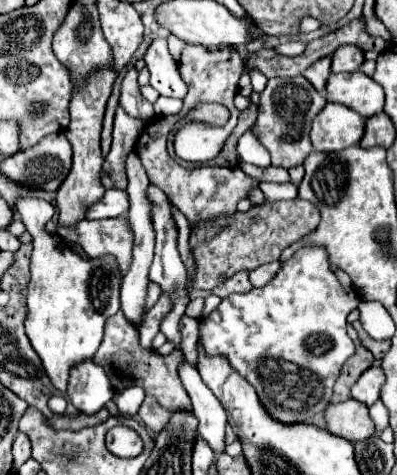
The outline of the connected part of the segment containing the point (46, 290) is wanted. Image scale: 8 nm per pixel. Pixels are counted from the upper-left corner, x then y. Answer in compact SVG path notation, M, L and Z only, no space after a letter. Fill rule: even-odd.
M22 197L18 199L16 207L22 223L26 225L26 231L34 239L30 261L32 277L26 291L26 335L42 359L52 385L64 393L68 383L68 369L84 357L94 357L102 341L106 319L120 309L122 273L112 255L94 259L82 257L80 253L72 251L60 235L48 233L44 225L54 215L54 207L48 201Z

